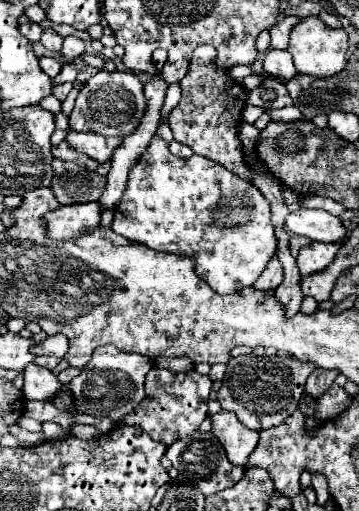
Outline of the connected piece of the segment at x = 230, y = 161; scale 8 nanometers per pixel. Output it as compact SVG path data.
M199 45L191 57L191 65L187 75L181 79L181 89L183 89L183 97L179 101L179 105L171 111L169 117L169 125L173 131L175 141L191 147L193 153L199 153L219 165L223 165L227 171L231 171L233 175L245 179L245 181L253 181L253 171L247 167L247 161L243 157L243 149L241 149L241 141L239 141L239 123L241 123L241 111L245 107L247 101L247 89L241 83L235 83L229 75L227 69L217 67L215 65L217 59L217 51L213 45Z

